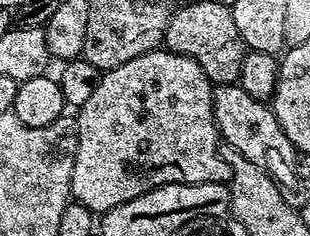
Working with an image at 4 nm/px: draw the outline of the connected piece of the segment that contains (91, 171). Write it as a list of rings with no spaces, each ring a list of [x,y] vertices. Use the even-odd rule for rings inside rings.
[[[164,47],[152,49],[149,53],[139,55],[131,59],[131,63],[123,63],[114,69],[102,72],[95,92],[88,97],[87,103],[83,103],[75,113],[77,126],[77,150],[75,151],[75,163],[71,171],[71,187],[69,188],[72,200],[76,204],[87,207],[94,215],[103,215],[119,203],[127,203],[139,195],[143,195],[152,189],[158,189],[164,185],[194,185],[195,183],[225,183],[230,180],[229,162],[224,156],[217,157],[217,145],[219,146],[219,134],[217,124],[213,119],[213,90],[214,86],[203,75],[203,71],[190,57],[184,57],[178,53],[171,53]]]

